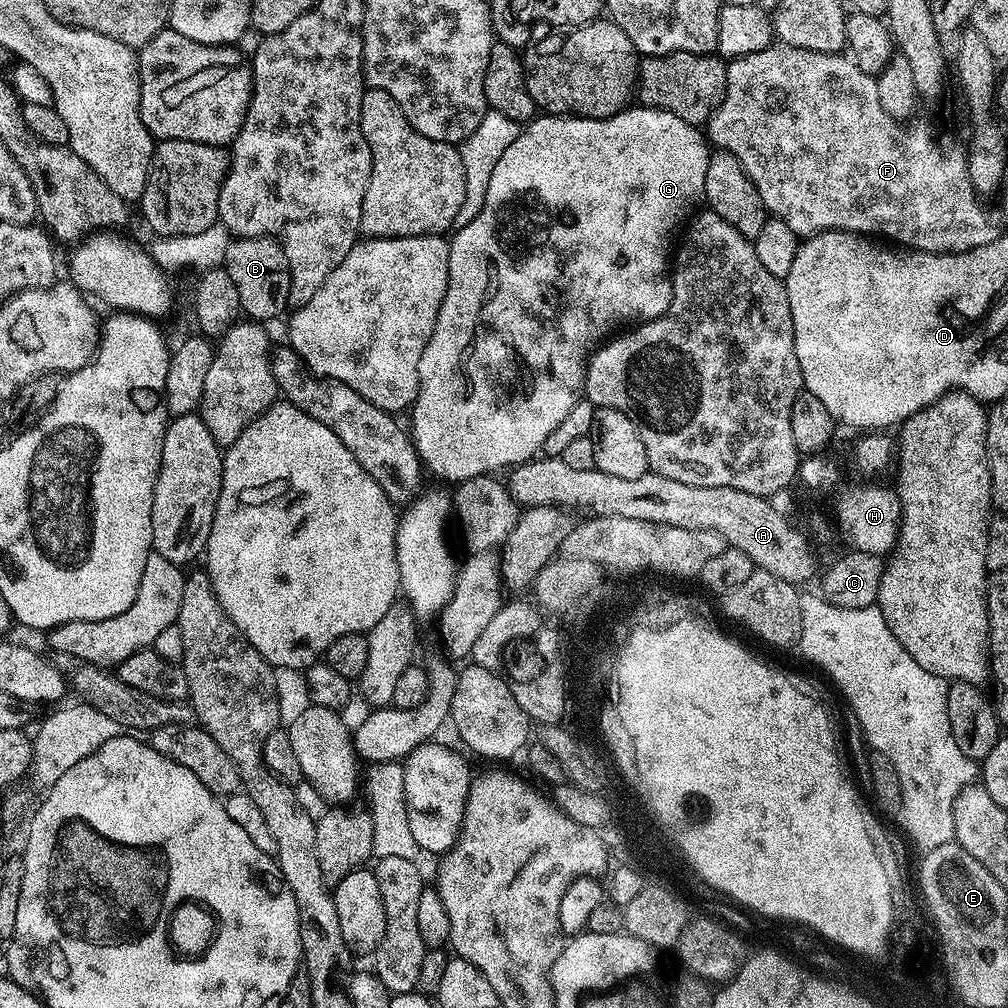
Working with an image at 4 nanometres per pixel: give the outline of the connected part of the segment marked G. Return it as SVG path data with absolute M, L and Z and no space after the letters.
M629 106L623 112L614 114L605 120L587 120L581 116L549 116L547 114L540 114L521 127L518 138L514 138L512 145L502 154L502 159L494 165L494 175L490 178L490 186L486 190L486 202L482 206L482 210L478 210L478 218L474 218L474 222L470 222L466 226L455 229L454 235L456 237L451 237L450 240L450 278L448 279L446 298L442 298L442 306L438 310L438 318L434 322L434 330L430 334L430 342L426 342L426 350L422 350L422 358L418 358L420 389L416 395L416 403L410 409L410 415L413 416L410 436L416 445L421 461L427 467L429 464L436 471L444 472L446 479L452 480L451 482L459 482L469 480L475 476L499 473L499 468L506 468L508 470L513 466L529 463L543 449L546 442L546 434L551 434L558 427L558 422L562 422L562 418L566 418L569 410L582 399L584 379L588 373L588 361L597 345L609 334L615 333L625 326L645 324L647 320L656 320L659 316L665 316L668 313L668 307L672 301L672 277L670 275L670 253L674 248L674 240L672 244L672 231L680 223L683 225L697 211L696 203L699 205L703 201L704 187L706 186L706 166L708 165L709 155L709 141L706 139L705 133L697 125L690 122L682 122L682 118L657 108Z

